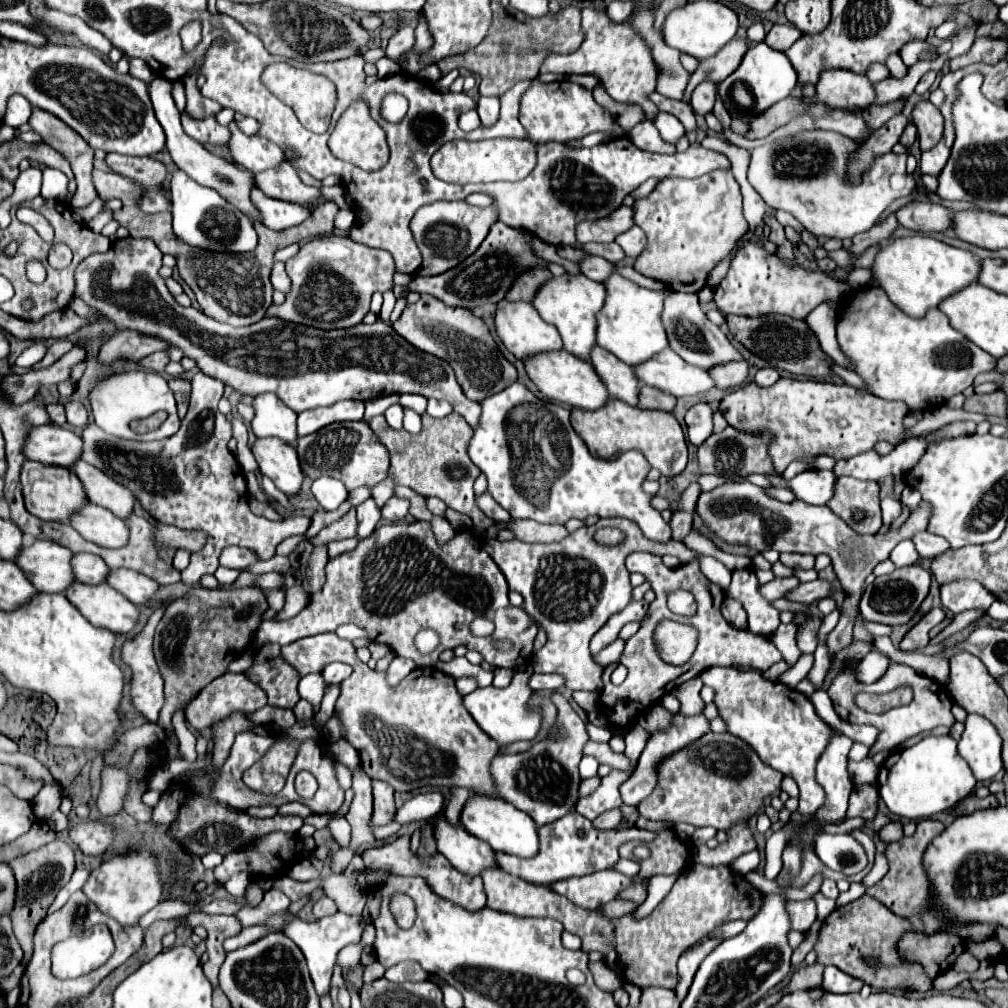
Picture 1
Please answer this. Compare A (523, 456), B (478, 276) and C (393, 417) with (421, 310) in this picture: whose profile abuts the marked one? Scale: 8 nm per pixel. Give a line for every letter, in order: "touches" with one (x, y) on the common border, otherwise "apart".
A: touches (498, 391)
B: touches (446, 303)
C: apart

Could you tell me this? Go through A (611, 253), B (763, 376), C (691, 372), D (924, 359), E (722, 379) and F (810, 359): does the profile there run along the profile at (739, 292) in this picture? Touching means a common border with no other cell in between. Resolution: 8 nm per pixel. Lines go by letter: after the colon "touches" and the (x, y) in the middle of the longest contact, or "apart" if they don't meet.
A: apart
B: apart
C: apart
D: touches (845, 295)
E: apart
F: touches (766, 314)

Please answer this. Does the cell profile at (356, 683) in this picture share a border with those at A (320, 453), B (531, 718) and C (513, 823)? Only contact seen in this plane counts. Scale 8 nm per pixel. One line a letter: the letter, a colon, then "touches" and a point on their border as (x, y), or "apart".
A: apart
B: touches (478, 725)
C: touches (486, 795)

